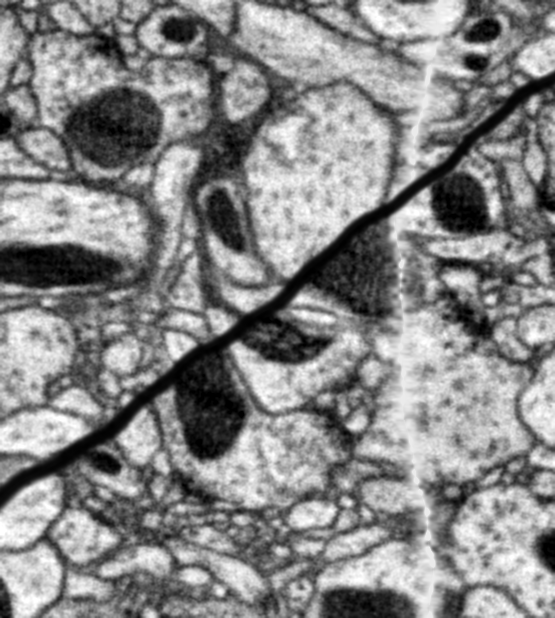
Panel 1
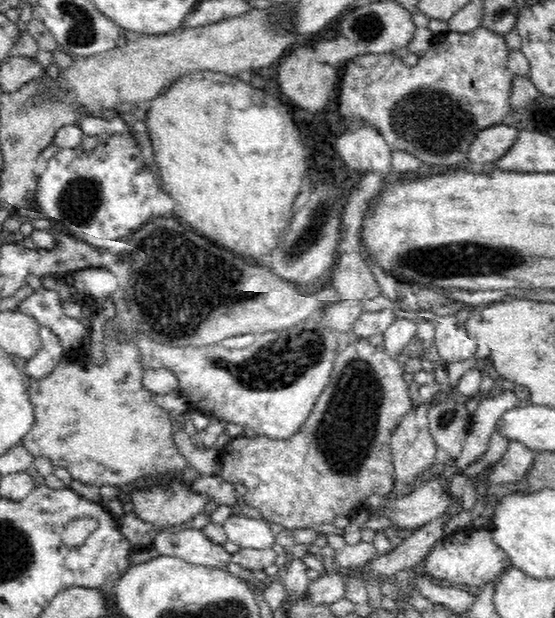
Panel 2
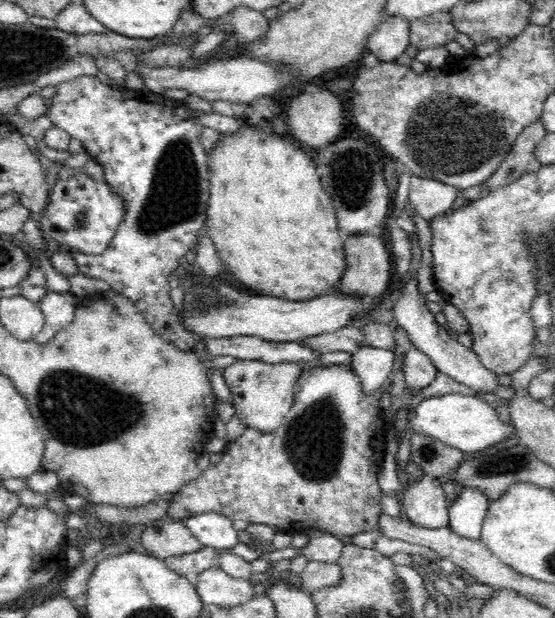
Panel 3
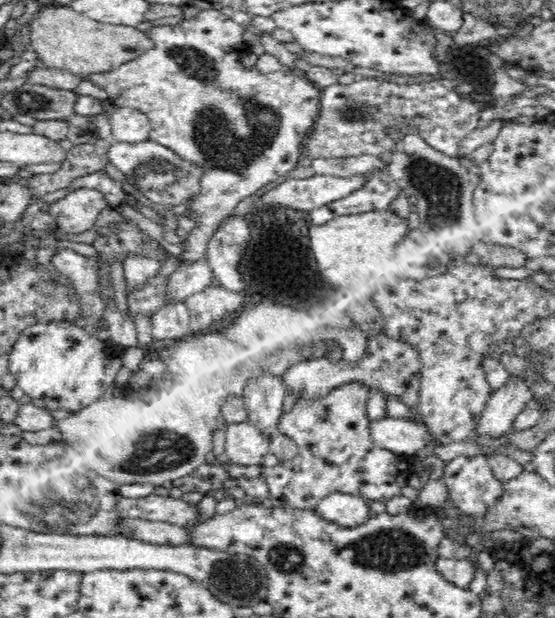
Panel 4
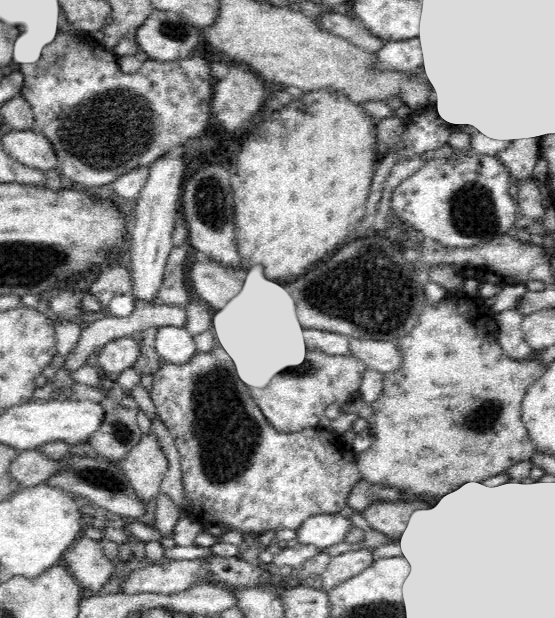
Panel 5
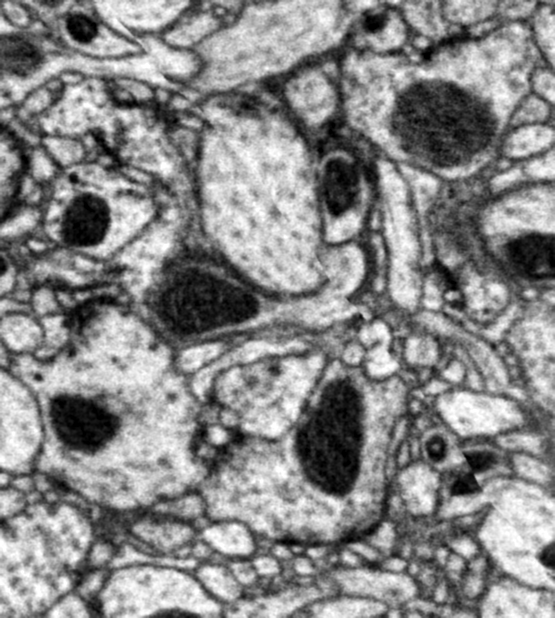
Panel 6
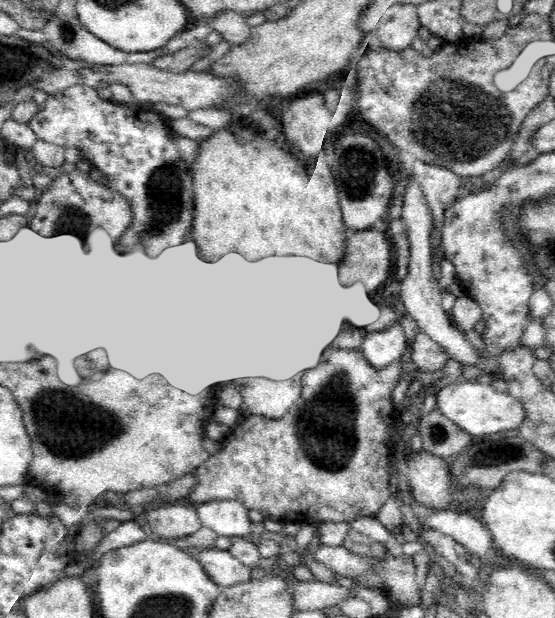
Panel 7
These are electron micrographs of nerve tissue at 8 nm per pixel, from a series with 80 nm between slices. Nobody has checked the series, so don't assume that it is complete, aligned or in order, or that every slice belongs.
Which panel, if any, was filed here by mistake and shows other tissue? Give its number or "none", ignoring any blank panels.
4

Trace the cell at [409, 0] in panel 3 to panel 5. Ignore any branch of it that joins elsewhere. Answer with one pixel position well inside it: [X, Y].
[199, 6]

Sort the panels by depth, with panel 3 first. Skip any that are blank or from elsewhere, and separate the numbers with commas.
3, 7, 6, 5, 1, 2

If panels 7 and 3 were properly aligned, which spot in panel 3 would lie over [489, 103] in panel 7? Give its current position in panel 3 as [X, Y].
[481, 116]

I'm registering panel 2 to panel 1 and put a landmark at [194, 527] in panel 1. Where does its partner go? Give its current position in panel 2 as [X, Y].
[361, 553]

